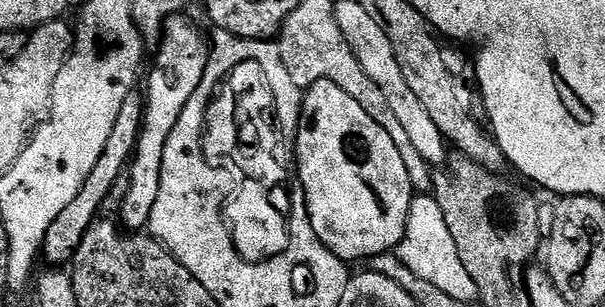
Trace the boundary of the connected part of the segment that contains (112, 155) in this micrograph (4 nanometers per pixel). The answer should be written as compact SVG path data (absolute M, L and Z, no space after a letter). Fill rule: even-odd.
M131 92L124 100L124 104L120 104L120 116L116 116L116 124L112 124L112 136L108 136L108 144L104 144L104 152L100 152L100 160L96 160L96 168L88 172L88 180L84 180L84 188L76 192L76 200L72 200L72 204L68 204L68 208L64 208L64 212L60 212L48 228L42 245L42 254L50 261L48 263L51 267L62 268L73 263L74 254L80 248L80 240L84 240L88 228L103 213L102 205L108 192L112 192L112 184L116 184L116 180L120 180L120 176L127 173L134 157L134 149L138 146L142 117L145 114L146 103L141 93Z

